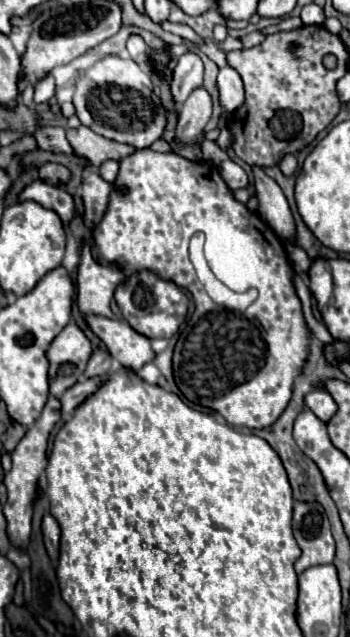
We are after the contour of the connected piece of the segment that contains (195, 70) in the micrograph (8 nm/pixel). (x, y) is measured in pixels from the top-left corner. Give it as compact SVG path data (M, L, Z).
M186 53L178 59L178 65L174 69L174 77L170 81L170 91L174 103L184 103L188 95L202 85L202 75L204 75L204 65L198 55Z

